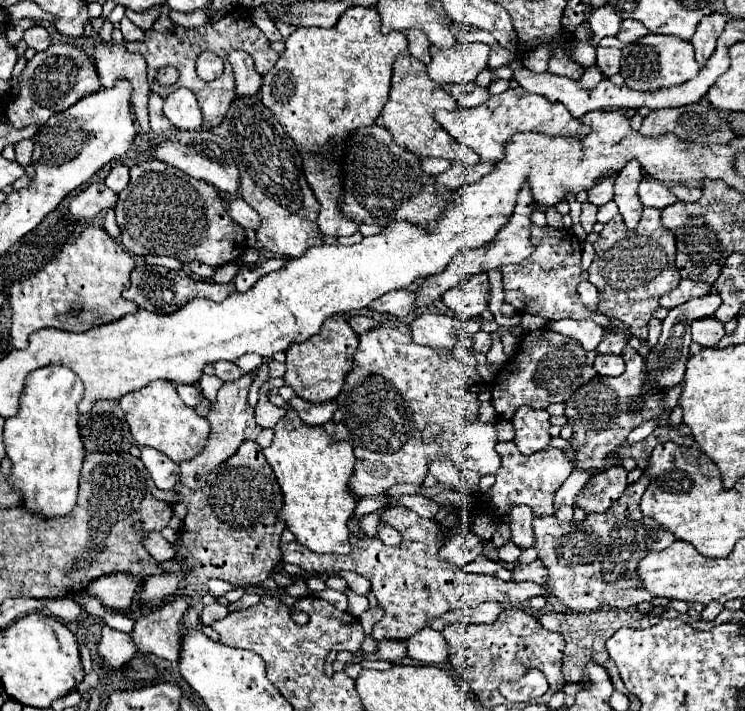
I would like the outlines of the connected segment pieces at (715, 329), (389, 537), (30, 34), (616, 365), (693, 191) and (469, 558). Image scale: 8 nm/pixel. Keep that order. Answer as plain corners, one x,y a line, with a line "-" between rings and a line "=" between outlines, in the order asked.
701,318
699,322
691,322
691,332
693,332
693,342
701,346
717,346
719,340
725,336
723,322
717,318
=
379,526
377,528
377,534
379,534
379,538
385,542
385,544
389,544
389,546
395,546
401,538
399,538
399,534
397,534
397,530
393,530
391,526
=
33,26
25,32
25,42
29,48
41,52
41,50
47,50
49,44
51,44
51,38
49,38
49,32
45,30
45,26
=
597,354
593,368
601,376
619,376
619,374
623,374
625,364
623,364
623,358
621,356
613,356
613,354
603,356
603,354
=
673,184
671,192
683,200
683,202
697,202
701,198
701,188
693,188
693,186
683,186
683,184
=
467,530
467,532
459,532
451,540
447,540
445,546
439,550
439,554
447,562
463,568
465,564
473,562
483,552
483,548
485,548
483,540
473,530

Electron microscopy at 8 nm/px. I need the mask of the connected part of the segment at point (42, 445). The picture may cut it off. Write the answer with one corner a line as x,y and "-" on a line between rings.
51,364
33,370
21,392
19,412
5,420
5,448
13,462
11,486
21,490
21,504
27,510
51,518
65,516
77,502
79,474
83,466
85,446
79,434
79,402
83,398
83,382
73,370

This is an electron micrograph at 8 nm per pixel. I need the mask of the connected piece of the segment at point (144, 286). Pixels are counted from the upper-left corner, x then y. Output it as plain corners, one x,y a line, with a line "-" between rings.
143,264
131,272
131,286
123,292
123,298
137,302
139,308
147,308
157,314
169,314
169,312
179,310
187,300
197,298
197,296
221,302
221,298
227,296
229,290
233,292
233,288
235,288
233,282
231,284
213,284
213,282
205,282
205,280
193,280
185,272
175,272
175,270
167,270
163,266

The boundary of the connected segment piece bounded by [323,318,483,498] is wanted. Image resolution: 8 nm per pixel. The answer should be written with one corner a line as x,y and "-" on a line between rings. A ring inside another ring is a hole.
383,318
379,326
367,330
361,336
359,350
355,352
355,366
345,378
345,388
337,396
337,410
333,418
323,426
325,432
333,440
345,440
351,442
355,450
355,472
349,480
349,488
359,496
375,496
375,494
385,494
387,488
395,484
423,484
423,478
430,475
427,466
433,460
451,460
451,446
453,446
453,436
467,424
473,424
479,416
479,390
481,390
481,376
473,366
461,364
455,356
455,352
437,352
429,350
425,346
419,346
411,340
409,326
403,324
397,318
-
429,424
441,426
441,434
425,442
423,440
423,430

